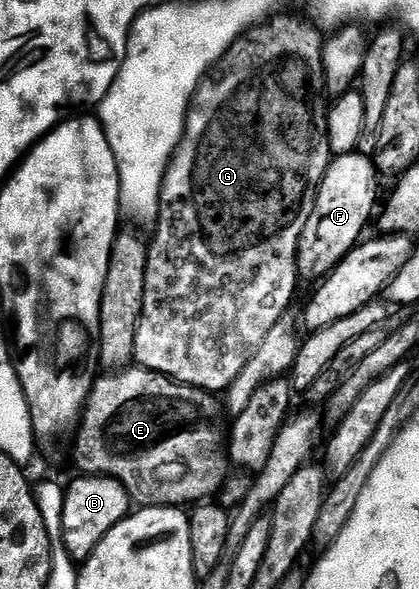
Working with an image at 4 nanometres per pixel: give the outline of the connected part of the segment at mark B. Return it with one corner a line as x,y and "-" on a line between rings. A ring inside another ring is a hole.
77,475
72,485
67,485
64,493
64,509
62,510
62,534
66,550
73,562
83,562
94,554
98,542
106,538
106,534
124,517
129,515
130,497
128,491
118,480
111,476

